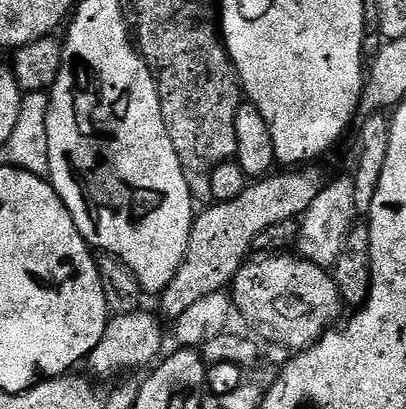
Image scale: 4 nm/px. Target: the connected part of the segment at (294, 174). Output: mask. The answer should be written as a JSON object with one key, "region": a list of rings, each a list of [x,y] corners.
{"region":[[[317,166],[277,170],[250,183],[243,190],[243,194],[239,194],[239,198],[213,202],[206,207],[210,207],[206,212],[198,211],[189,235],[187,254],[173,281],[160,293],[162,310],[170,318],[176,318],[194,302],[199,302],[199,298],[226,291],[237,277],[241,265],[246,263],[247,257],[254,251],[255,238],[259,238],[263,230],[279,226],[279,222],[297,220],[304,216],[311,202],[319,198],[326,183],[327,176],[324,176]]]}

